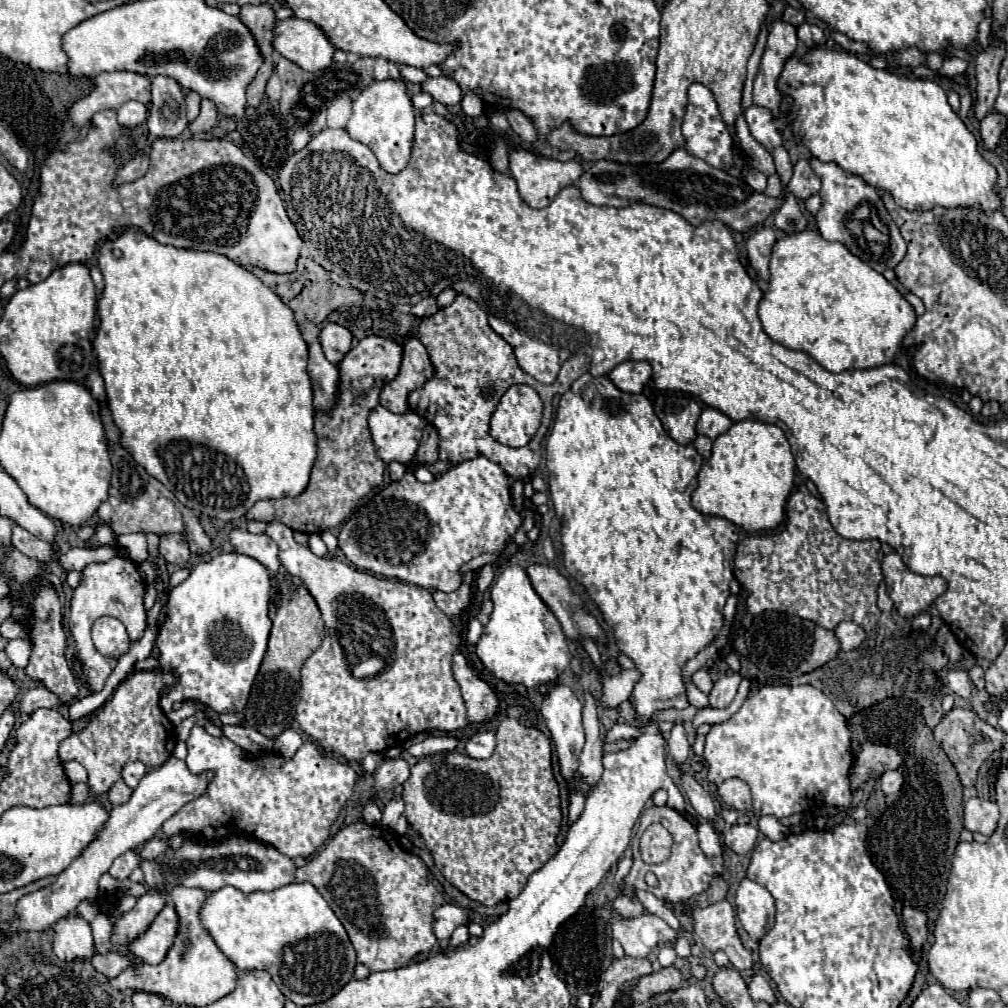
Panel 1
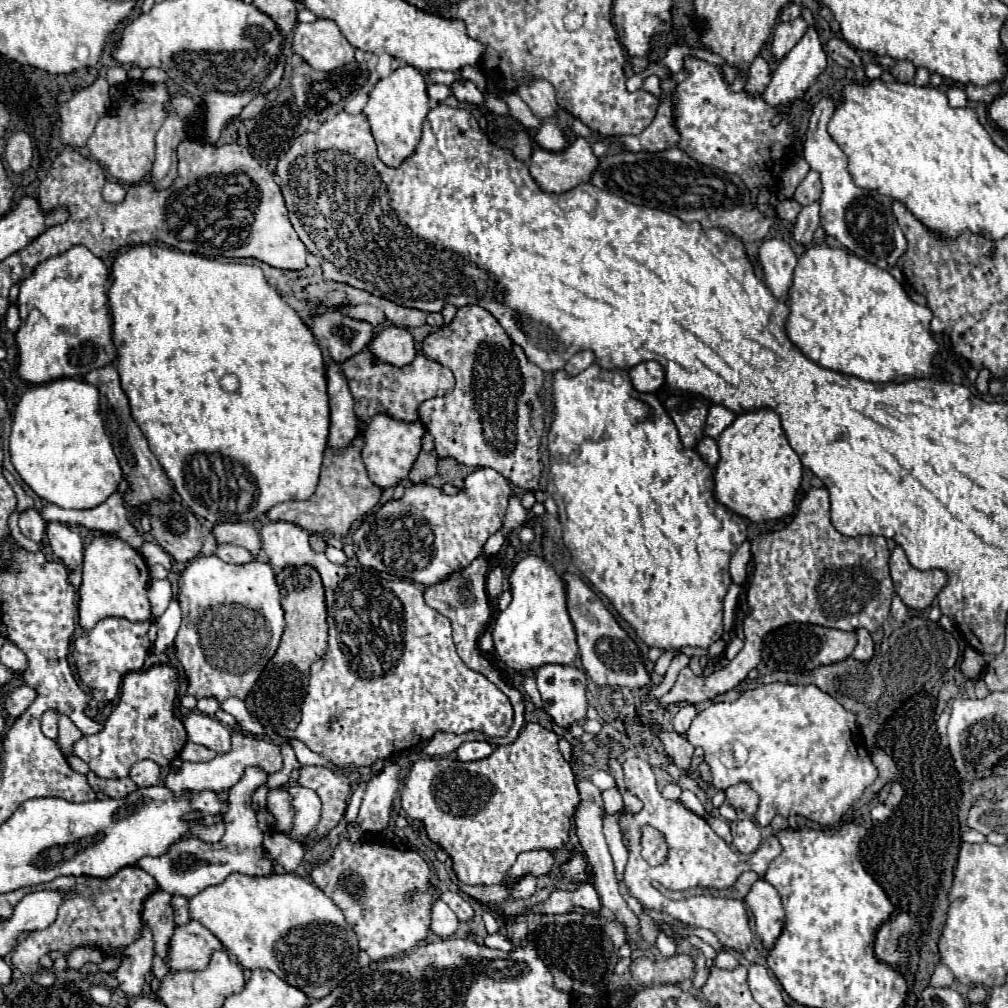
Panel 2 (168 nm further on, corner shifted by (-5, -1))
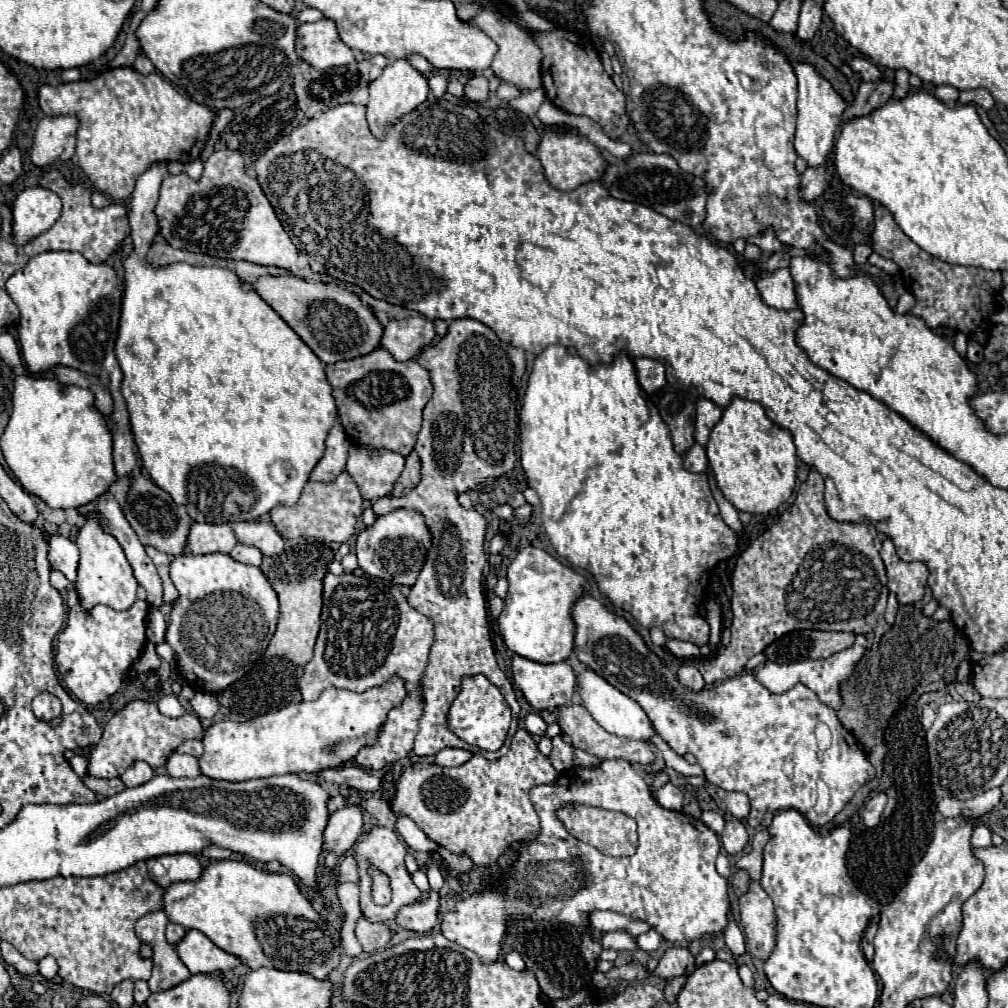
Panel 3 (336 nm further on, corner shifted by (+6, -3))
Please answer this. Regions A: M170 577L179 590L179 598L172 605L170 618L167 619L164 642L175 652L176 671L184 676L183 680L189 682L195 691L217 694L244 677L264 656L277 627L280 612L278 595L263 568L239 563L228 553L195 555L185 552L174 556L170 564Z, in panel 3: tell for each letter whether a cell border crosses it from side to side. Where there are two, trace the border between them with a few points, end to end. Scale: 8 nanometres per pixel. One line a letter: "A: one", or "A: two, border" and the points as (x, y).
A: one

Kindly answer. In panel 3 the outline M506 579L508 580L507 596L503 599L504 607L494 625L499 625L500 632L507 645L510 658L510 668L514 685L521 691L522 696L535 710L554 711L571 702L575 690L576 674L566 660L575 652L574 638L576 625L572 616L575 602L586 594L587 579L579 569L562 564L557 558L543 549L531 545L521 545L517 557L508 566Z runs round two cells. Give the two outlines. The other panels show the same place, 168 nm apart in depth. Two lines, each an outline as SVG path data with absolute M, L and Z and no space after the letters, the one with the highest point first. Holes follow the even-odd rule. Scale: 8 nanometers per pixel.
M524 544L508 566L506 575L509 591L494 625L499 625L496 631L503 637L509 653L543 664L566 662L575 652L576 625L572 609L586 594L587 579L579 569L562 564L547 551Z
M511 654L510 658L513 658L513 662L510 660L509 666L513 673L514 685L517 686L522 696L535 710L551 712L570 704L573 692L577 687L576 674L571 665L567 662L543 664L516 654Z

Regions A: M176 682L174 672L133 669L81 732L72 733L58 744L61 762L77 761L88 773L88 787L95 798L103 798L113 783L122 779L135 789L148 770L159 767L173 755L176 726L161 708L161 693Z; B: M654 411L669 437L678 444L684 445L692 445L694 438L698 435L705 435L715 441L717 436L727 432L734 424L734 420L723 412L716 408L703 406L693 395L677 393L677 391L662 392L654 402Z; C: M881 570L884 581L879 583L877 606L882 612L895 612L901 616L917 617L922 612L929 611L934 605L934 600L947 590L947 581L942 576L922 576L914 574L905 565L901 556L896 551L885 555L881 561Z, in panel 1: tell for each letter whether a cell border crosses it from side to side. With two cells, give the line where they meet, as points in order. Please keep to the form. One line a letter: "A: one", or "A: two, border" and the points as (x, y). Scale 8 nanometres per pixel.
A: two, border (148, 769), (138, 759), (132, 759), (122, 768), (122, 778)
B: two, border (703, 406), (695, 424), (695, 431), (698, 434)
C: two, border (884, 580), (886, 593), (892, 601), (895, 611)

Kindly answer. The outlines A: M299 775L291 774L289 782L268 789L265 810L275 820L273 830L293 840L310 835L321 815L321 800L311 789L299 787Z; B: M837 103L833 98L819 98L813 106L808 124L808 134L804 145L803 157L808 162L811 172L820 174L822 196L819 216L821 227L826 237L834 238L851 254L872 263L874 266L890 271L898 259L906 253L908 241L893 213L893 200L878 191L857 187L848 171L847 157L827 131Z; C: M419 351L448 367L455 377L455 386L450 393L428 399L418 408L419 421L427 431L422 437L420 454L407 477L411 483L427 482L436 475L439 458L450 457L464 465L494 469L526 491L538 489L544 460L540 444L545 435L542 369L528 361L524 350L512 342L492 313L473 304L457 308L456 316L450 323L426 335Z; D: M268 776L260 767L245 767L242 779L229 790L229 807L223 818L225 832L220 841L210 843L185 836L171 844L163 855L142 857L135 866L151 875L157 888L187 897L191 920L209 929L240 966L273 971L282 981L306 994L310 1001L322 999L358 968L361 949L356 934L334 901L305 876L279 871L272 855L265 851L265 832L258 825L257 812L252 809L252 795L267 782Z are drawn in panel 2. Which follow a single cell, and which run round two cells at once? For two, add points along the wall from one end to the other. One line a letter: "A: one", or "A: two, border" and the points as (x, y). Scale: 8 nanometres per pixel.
A: two, border (288, 783), (294, 812), (290, 835)
B: one
C: two, border (427, 429), (433, 438), (435, 452), (439, 457)
D: two, border (278, 870), (269, 876), (232, 873), (218, 884), (206, 886), (189, 900)

